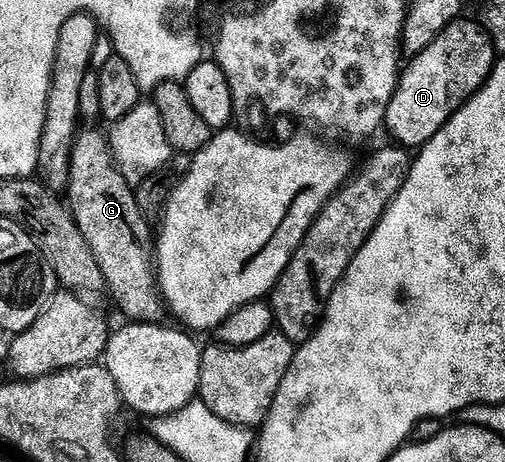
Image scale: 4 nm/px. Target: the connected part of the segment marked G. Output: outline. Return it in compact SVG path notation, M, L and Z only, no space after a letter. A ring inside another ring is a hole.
M88 129L77 136L72 147L72 161L68 165L68 188L66 190L67 204L76 226L82 231L94 259L104 276L106 289L112 292L116 305L120 309L128 309L133 322L155 325L163 322L166 317L166 302L160 291L158 280L158 266L154 256L154 233L148 230L149 218L138 207L133 186L116 168L112 160L110 141L96 129Z

